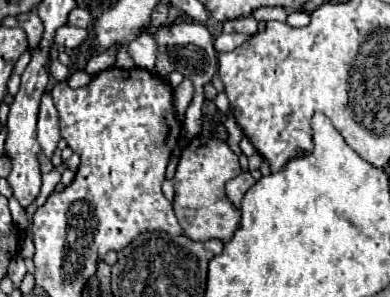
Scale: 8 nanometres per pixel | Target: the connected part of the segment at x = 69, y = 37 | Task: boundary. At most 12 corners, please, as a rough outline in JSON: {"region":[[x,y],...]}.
{"region":[[65,24],[57,30],[55,44],[79,48],[87,42],[85,28]]}

